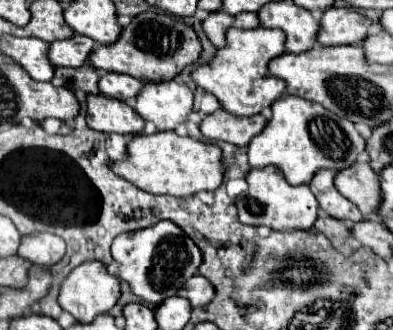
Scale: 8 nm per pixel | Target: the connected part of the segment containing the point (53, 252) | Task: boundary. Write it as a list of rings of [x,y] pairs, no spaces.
[[[46,232],[22,236],[20,248],[18,248],[20,258],[26,258],[28,262],[40,264],[40,266],[52,266],[60,262],[64,252],[66,252],[66,244],[62,242],[62,238]]]

